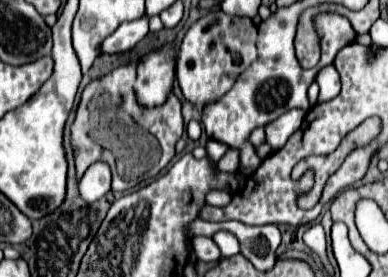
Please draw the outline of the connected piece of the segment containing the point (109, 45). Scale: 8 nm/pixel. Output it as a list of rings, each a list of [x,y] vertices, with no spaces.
[[[142,16],[140,20],[134,20],[134,22],[120,24],[120,28],[116,28],[116,32],[112,32],[112,36],[108,36],[104,40],[104,44],[100,44],[100,54],[126,52],[126,50],[134,48],[146,34],[148,34],[148,18],[146,16]]]

